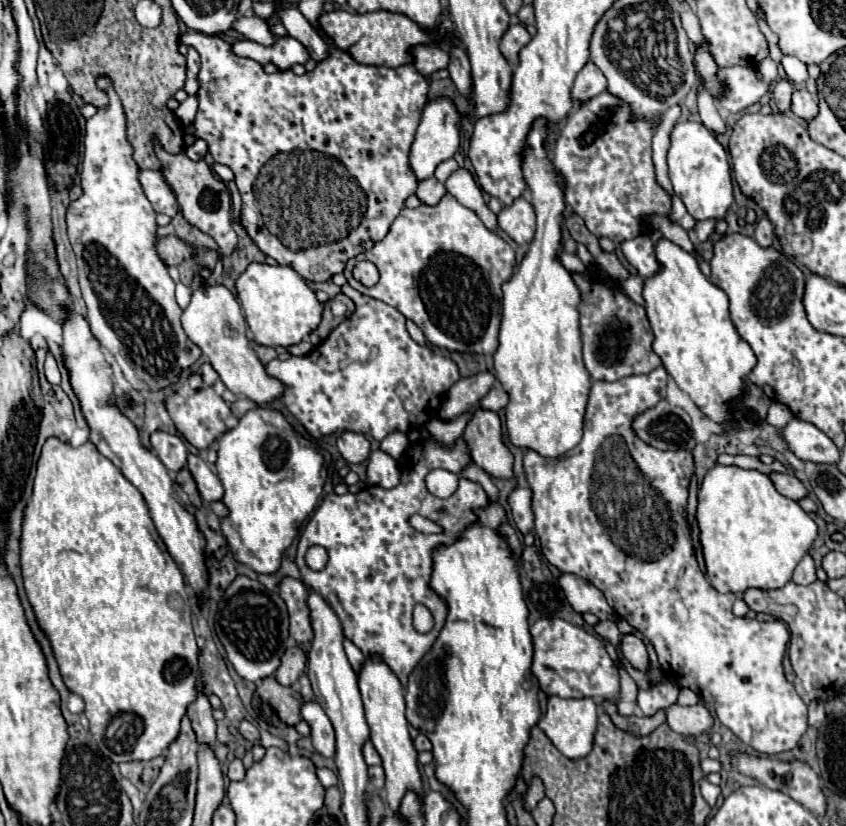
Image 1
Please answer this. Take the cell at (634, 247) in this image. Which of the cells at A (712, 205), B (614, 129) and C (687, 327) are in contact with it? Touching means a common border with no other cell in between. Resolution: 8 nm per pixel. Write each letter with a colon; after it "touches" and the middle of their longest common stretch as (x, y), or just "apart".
A: apart
B: touches (630, 239)
C: touches (656, 262)

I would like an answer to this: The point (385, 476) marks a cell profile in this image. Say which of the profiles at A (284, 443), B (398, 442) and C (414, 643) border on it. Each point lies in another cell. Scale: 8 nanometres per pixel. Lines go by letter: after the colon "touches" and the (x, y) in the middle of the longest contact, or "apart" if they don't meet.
A: apart
B: touches (388, 454)
C: touches (390, 487)

